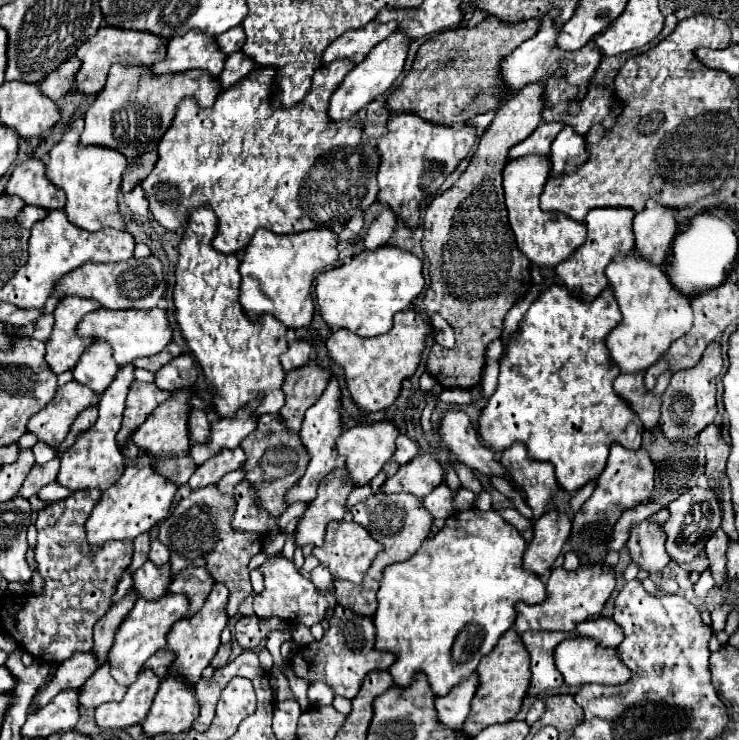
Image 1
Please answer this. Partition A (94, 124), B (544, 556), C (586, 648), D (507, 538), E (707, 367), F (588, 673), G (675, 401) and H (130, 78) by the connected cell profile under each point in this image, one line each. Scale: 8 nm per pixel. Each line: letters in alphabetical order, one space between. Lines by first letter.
A H
B
C F
D
E G

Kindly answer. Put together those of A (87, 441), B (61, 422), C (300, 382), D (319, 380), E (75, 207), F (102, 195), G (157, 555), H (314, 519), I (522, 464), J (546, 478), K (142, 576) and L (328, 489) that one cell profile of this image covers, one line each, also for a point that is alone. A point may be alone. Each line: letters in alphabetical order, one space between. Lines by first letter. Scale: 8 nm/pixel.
A
B
C D
E F
G
H L
I J
K

